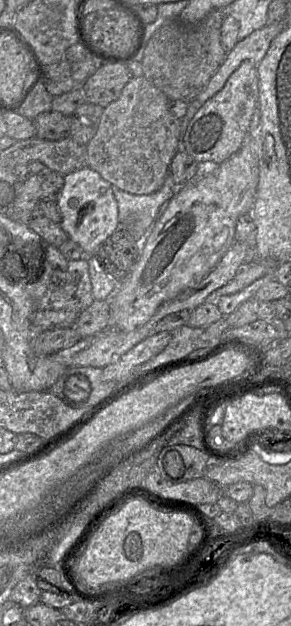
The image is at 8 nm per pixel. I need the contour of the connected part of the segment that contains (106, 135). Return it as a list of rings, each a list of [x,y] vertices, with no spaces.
[[[144,76],[132,77],[115,101],[104,107],[94,137],[86,145],[88,166],[112,186],[135,195],[156,192],[170,173],[170,164],[181,149],[180,119],[170,111],[171,100]]]

